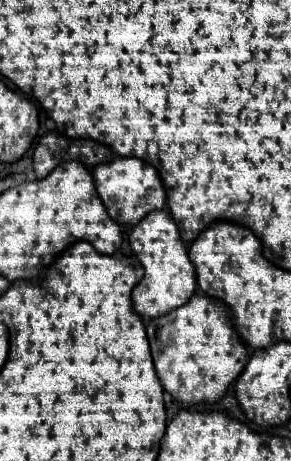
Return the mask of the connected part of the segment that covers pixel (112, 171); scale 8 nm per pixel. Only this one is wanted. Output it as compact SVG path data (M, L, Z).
M134 156L130 158L116 158L108 164L100 164L92 170L94 176L94 186L98 196L102 198L102 204L106 206L110 218L118 224L138 224L146 214L154 210L162 210L166 204L164 188L160 184L160 176L156 168L150 164L144 164L142 160L136 160Z

